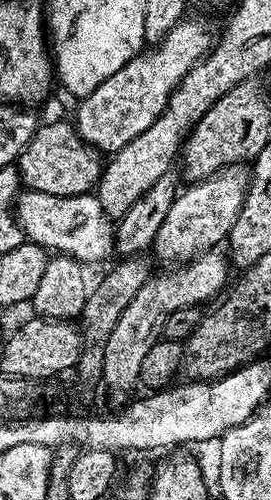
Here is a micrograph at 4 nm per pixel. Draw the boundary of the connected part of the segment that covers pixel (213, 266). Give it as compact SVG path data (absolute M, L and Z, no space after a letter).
M218 249L207 250L182 264L163 268L167 270L161 271L160 274L159 271L152 273L137 292L137 296L133 296L129 308L121 312L121 320L117 320L117 328L109 332L109 340L105 340L105 364L101 379L104 387L107 385L111 390L131 390L137 386L141 360L145 360L149 348L153 348L153 344L160 341L166 318L179 308L202 307L203 302L209 298L218 299L224 293L228 285L229 262L219 253Z

